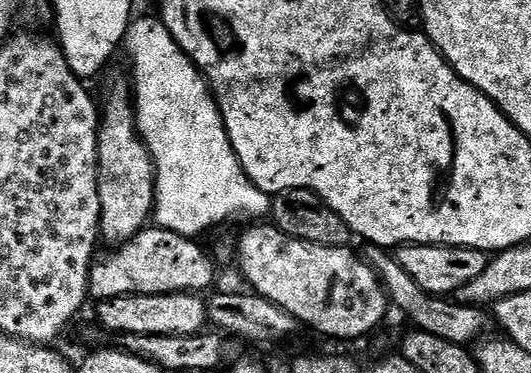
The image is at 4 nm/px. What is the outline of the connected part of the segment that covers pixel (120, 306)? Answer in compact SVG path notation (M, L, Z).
M172 293L167 296L117 296L98 302L97 322L114 335L181 335L202 332L208 322L206 302L198 294Z

